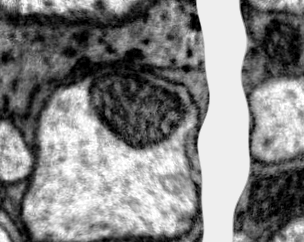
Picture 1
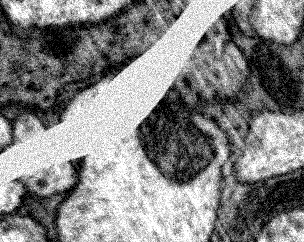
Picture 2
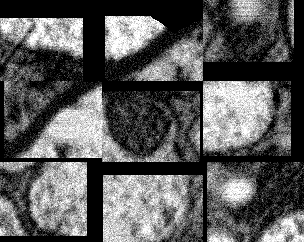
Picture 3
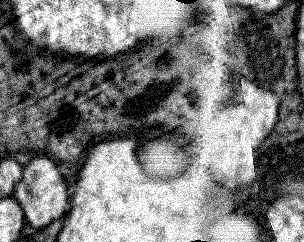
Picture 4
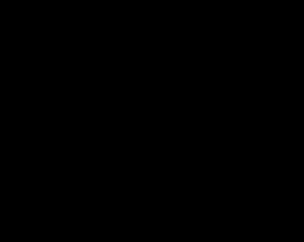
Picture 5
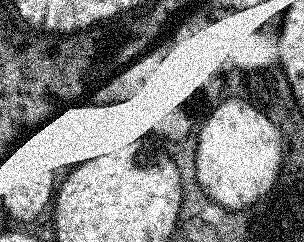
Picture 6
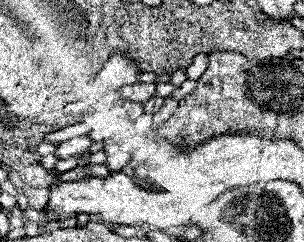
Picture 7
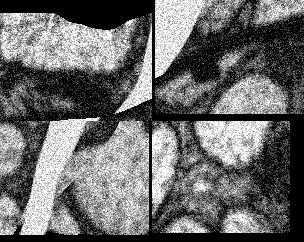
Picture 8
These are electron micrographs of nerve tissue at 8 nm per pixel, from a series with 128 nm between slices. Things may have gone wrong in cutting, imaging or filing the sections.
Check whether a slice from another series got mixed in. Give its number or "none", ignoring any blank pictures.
7

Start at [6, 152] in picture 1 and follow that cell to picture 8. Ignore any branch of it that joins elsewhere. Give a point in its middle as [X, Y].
[2, 150]

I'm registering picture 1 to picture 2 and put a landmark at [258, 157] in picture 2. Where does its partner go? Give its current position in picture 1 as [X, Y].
[264, 135]

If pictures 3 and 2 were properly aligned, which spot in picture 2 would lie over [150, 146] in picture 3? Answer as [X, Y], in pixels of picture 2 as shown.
[186, 178]

